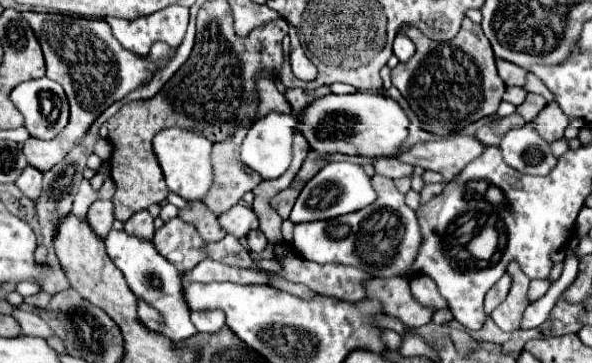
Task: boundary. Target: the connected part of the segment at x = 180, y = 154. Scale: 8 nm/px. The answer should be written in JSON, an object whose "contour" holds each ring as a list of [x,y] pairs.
{"contour":[[[169,127],[159,131],[159,135],[155,135],[153,151],[155,151],[155,157],[159,159],[169,191],[181,195],[183,199],[197,199],[197,201],[203,199],[203,195],[211,187],[211,175],[213,175],[209,139],[181,127]]]}

